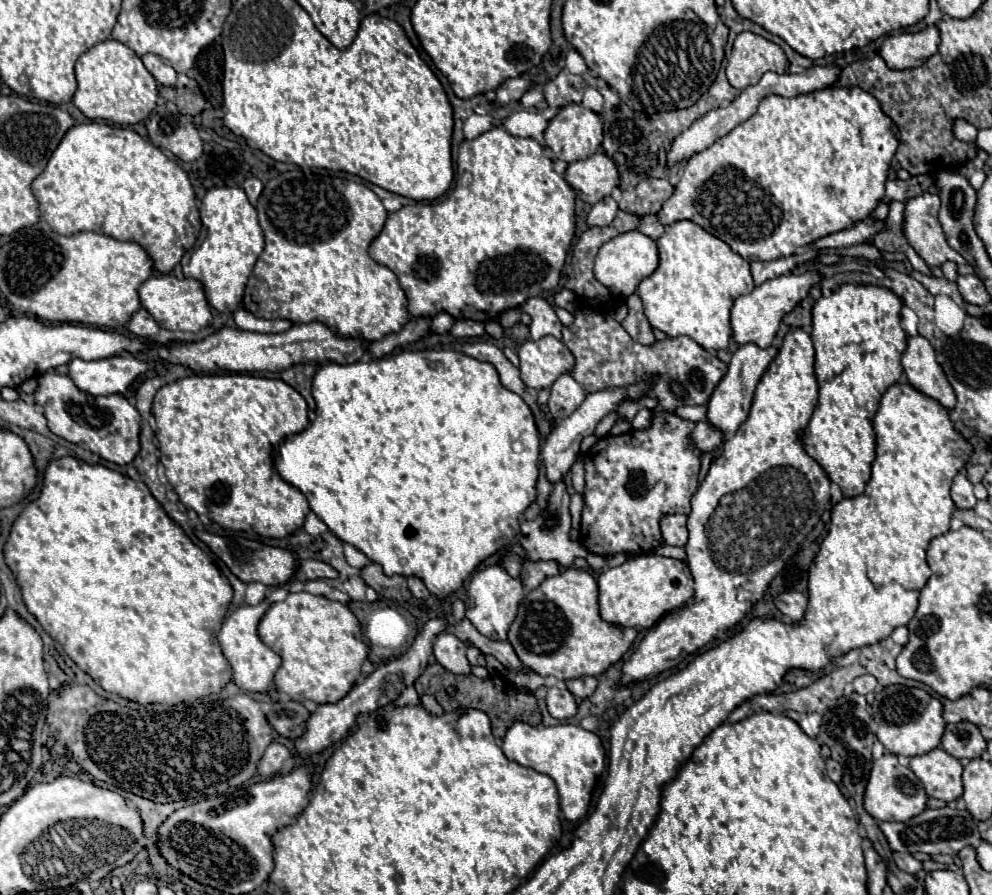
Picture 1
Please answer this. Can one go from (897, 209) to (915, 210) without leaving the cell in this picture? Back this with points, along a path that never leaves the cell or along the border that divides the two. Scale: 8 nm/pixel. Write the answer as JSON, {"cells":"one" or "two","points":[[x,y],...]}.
{"cells":"two","points":[[907,201],[903,219],[904,236],[908,244],[916,251],[916,254],[933,269]]}

